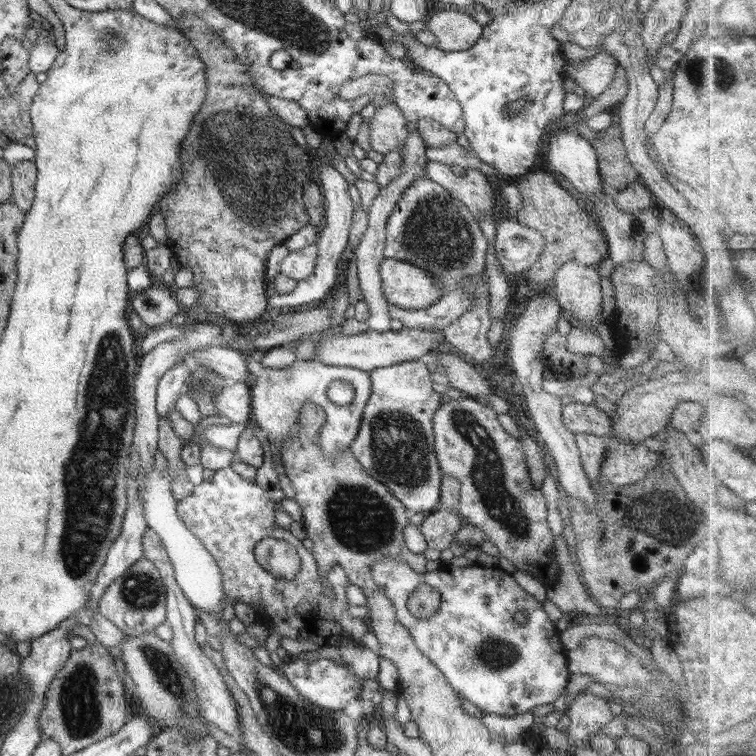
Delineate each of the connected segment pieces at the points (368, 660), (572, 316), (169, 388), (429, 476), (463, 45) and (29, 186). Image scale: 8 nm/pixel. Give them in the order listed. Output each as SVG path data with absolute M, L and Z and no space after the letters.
M337 644L336 646L318 647L313 652L302 652L297 659L312 660L312 658L328 658L342 666L346 666L352 674L361 681L377 679L380 655L362 644Z
M567 260L554 274L556 300L571 323L594 328L608 321L602 317L600 273L595 266Z
M178 363L160 379L156 402L159 417L166 417L168 411L175 408L178 395L185 391L186 380L188 380L191 368L190 363Z
M416 359L369 372L371 396L361 426L349 450L367 476L386 486L409 513L432 513L440 500L441 467L434 452L433 417L445 401L432 387L427 359Z
M446 7L426 22L426 28L436 35L436 48L445 53L469 50L482 36L483 26L464 9Z
M33 161L18 162L13 165L11 178L13 202L22 212L30 211L35 198L37 168Z

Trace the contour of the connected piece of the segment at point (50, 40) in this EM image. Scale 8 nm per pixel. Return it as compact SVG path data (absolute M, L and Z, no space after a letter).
M36 24L38 28L38 38L36 43L30 48L29 68L31 73L48 73L60 50L54 45L55 37L50 26Z

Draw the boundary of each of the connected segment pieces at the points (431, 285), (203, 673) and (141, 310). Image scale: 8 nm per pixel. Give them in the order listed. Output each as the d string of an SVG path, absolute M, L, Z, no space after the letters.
M385 258L380 263L380 276L384 298L402 309L420 310L446 293L430 270L422 270L409 261Z
M150 532L142 540L142 549L144 557L153 562L153 565L159 570L162 582L166 588L166 620L174 636L170 639L170 644L174 648L176 658L180 660L182 668L186 670L188 679L193 683L194 692L198 694L198 714L210 725L217 726L232 737L237 737L238 732L238 708L232 698L232 694L226 687L223 677L220 675L219 668L213 663L213 660L207 655L206 649L198 644L195 636L195 626L198 613L194 610L193 604L186 598L174 576L174 568L168 554L164 551L163 545L154 532Z
M166 285L164 288L145 288L129 301L132 310L138 313L146 327L155 328L168 324L180 310L174 288Z

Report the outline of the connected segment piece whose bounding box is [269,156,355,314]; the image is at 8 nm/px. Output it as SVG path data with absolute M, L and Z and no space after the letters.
M320 158L315 162L318 168L319 185L322 186L324 208L324 222L319 227L318 239L314 241L318 248L318 257L316 257L316 265L314 271L308 278L299 280L294 287L292 293L274 293L269 296L269 309L274 313L292 313L300 310L309 310L311 307L319 306L328 292L335 290L336 282L338 282L338 260L343 252L349 251L349 232L352 220L354 218L354 204L348 192L348 180L332 165L326 164L324 158Z

